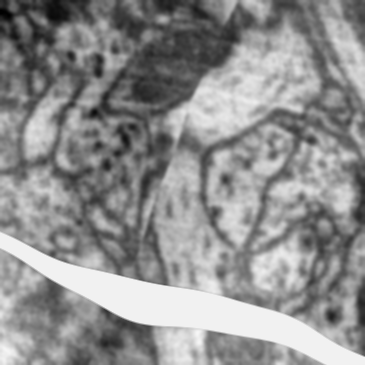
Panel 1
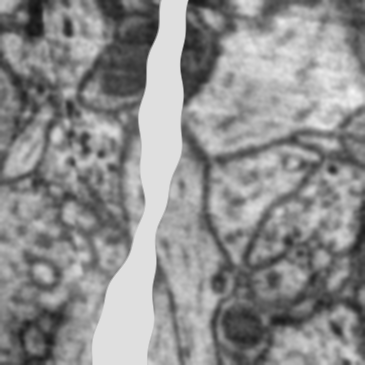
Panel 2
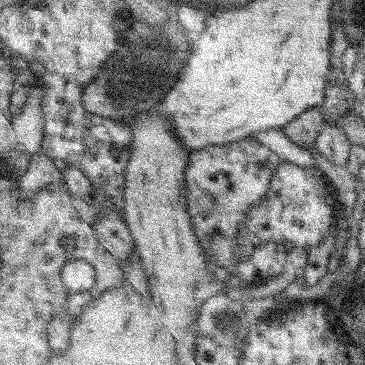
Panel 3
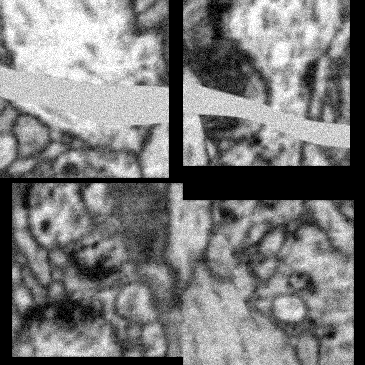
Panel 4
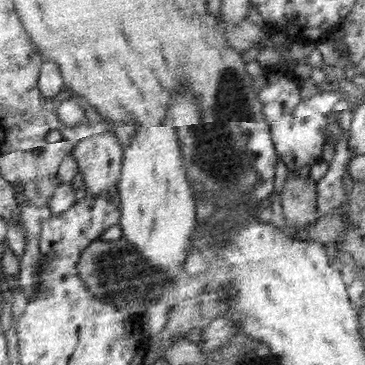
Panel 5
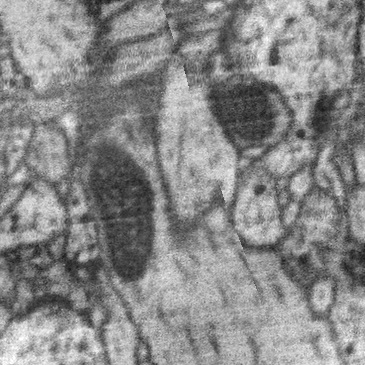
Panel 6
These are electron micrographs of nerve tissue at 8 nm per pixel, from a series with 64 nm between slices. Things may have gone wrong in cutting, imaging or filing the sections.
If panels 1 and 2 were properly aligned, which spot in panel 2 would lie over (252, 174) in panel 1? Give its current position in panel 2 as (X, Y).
(258, 191)

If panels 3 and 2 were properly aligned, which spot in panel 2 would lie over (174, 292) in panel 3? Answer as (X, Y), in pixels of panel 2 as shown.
(194, 292)

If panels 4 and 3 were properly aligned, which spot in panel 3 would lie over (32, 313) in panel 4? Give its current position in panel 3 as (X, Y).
(324, 302)

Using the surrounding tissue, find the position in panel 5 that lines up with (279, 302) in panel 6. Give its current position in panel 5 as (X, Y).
(92, 80)

